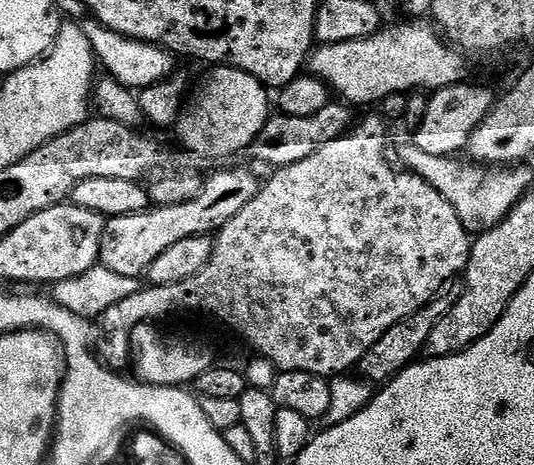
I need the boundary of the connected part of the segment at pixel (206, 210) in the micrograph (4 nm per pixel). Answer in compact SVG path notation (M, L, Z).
M222 170L218 174L207 175L204 191L193 202L149 208L140 214L107 219L102 234L99 265L121 276L140 278L147 275L150 264L154 264L154 260L158 260L158 256L162 256L166 248L178 244L178 240L186 240L186 236L211 235L213 232L219 232L226 223L234 220L234 216L238 216L238 212L242 212L242 208L246 208L246 204L250 204L250 200L254 200L254 196L258 196L261 185L261 179L256 179L246 170Z

